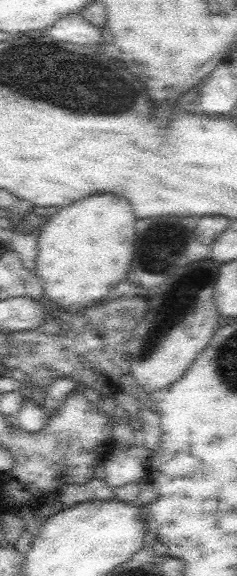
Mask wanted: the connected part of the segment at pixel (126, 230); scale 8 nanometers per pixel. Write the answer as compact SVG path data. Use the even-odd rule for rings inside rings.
M106 193L74 201L74 205L60 209L42 225L38 235L38 253L34 259L34 273L40 277L42 291L56 309L60 309L62 313L70 309L88 309L90 305L102 303L108 293L112 293L114 287L126 279L126 273L130 273L134 259L134 221L136 219L130 203L118 195Z

